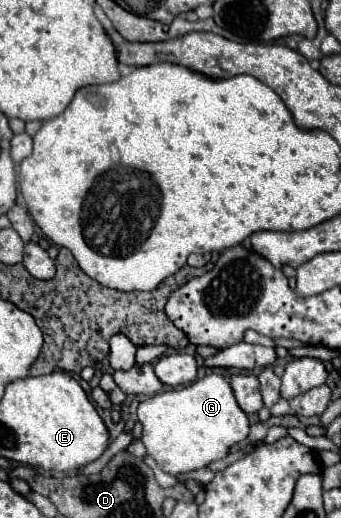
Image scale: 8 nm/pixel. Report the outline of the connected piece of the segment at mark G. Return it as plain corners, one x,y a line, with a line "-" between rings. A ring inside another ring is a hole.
218,373
209,374
209,376
205,376
201,380
195,380
193,384
183,386
183,388
173,388
173,390
159,392
159,394
139,402
137,418
143,426
141,440
147,448
147,454
155,458
157,466
163,472
173,474
173,476
193,472
193,470
199,470
199,468
207,468
211,462
225,458
229,454
231,446
245,440
247,434
249,434
247,414
239,408
229,382

